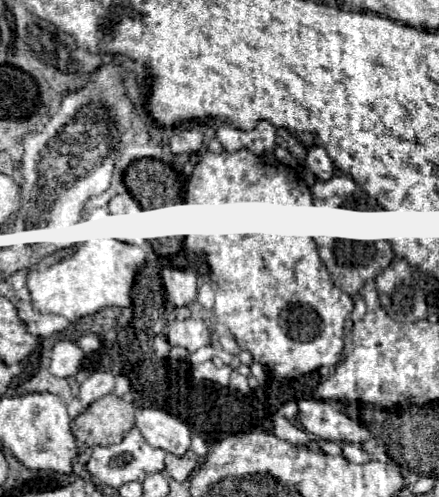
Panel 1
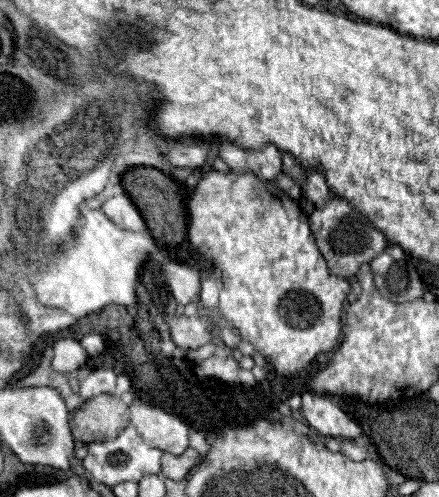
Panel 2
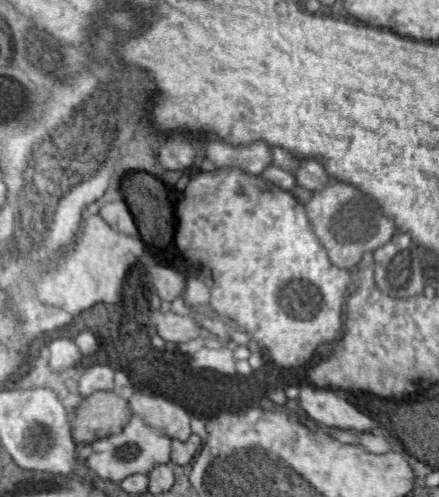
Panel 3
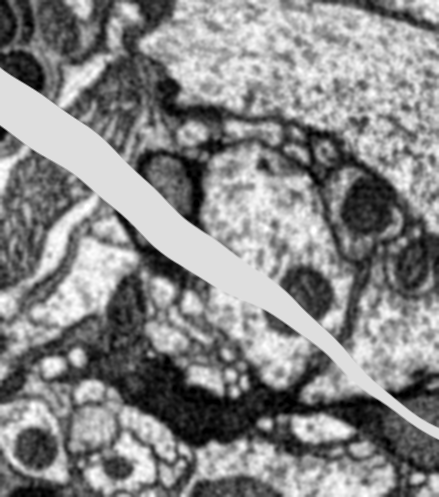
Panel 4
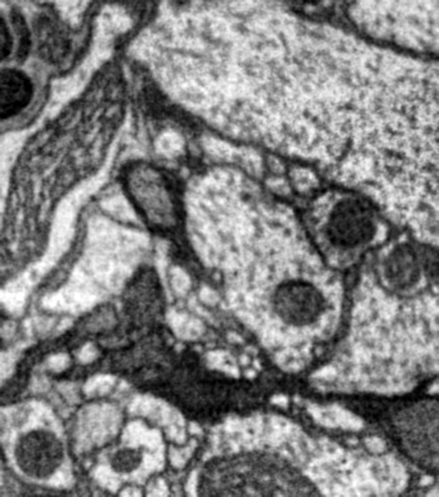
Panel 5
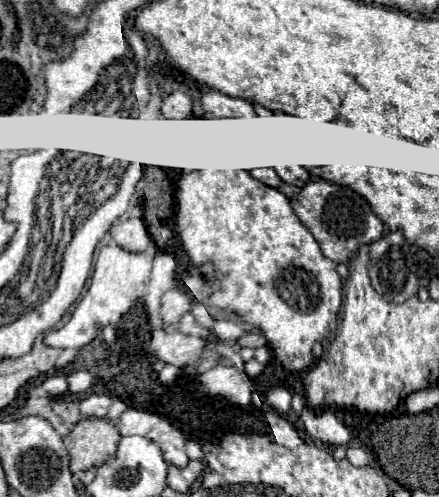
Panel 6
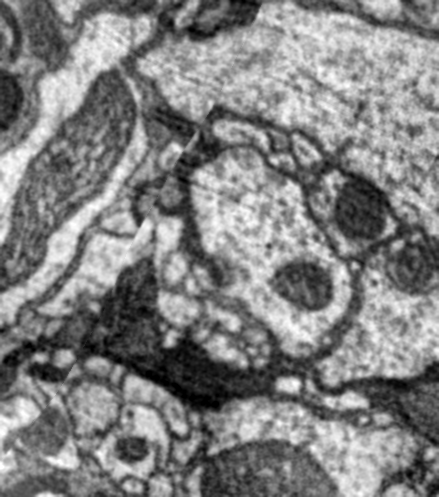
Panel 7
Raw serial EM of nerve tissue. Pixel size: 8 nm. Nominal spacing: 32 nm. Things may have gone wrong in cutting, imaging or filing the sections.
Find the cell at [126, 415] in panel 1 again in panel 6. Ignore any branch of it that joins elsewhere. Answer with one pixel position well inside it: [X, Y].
[93, 442]

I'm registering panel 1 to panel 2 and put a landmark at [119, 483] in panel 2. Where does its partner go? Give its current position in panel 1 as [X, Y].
[124, 484]

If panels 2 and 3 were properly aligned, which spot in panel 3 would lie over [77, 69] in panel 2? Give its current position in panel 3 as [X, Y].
[74, 67]

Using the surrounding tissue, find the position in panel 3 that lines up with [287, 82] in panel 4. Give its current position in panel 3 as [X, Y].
[277, 101]

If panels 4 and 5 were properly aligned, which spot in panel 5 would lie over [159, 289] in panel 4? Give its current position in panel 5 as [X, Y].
[177, 278]

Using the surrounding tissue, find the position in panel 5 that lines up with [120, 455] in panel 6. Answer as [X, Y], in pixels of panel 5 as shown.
[123, 437]

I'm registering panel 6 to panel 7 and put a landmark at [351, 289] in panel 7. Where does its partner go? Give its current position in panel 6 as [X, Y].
[337, 293]

